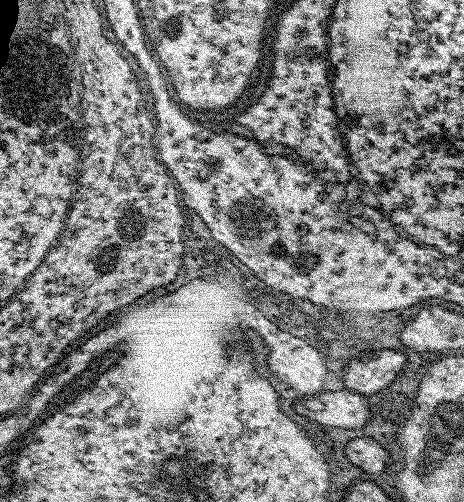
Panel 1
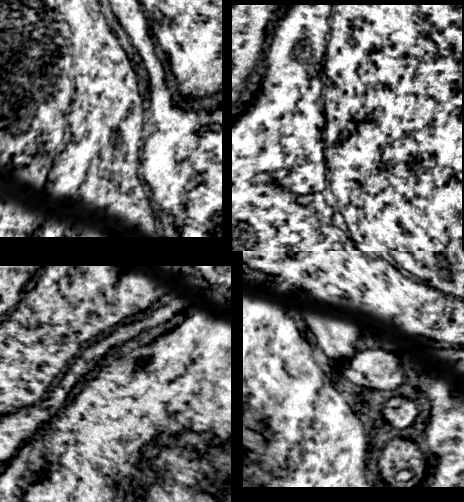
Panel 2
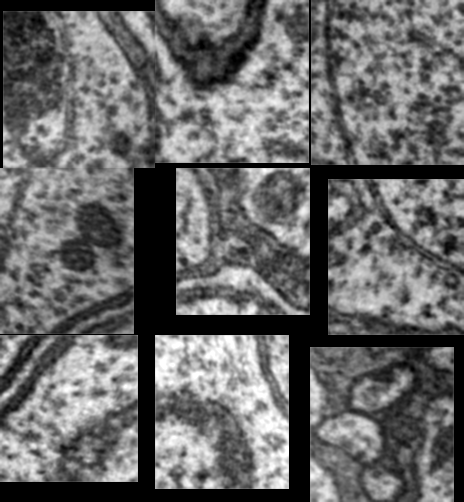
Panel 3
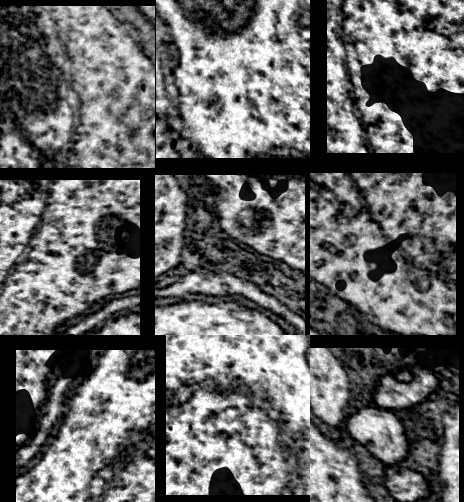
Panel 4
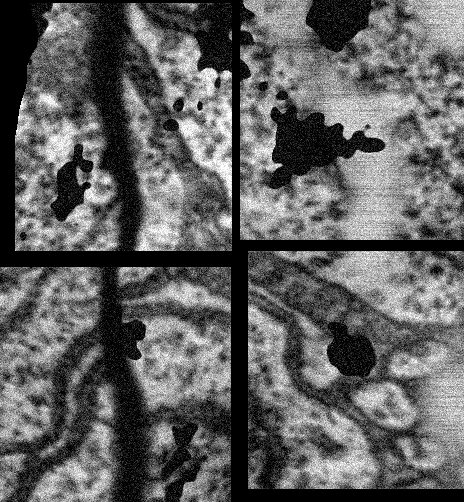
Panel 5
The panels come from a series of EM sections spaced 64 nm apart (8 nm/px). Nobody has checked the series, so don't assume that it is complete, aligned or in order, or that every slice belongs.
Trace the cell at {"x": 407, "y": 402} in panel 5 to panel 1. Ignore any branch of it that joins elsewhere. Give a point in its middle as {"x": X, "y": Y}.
{"x": 349, "y": 411}

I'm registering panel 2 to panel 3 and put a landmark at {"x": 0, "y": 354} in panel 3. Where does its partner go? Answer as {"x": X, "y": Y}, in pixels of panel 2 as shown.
{"x": 32, "y": 371}

